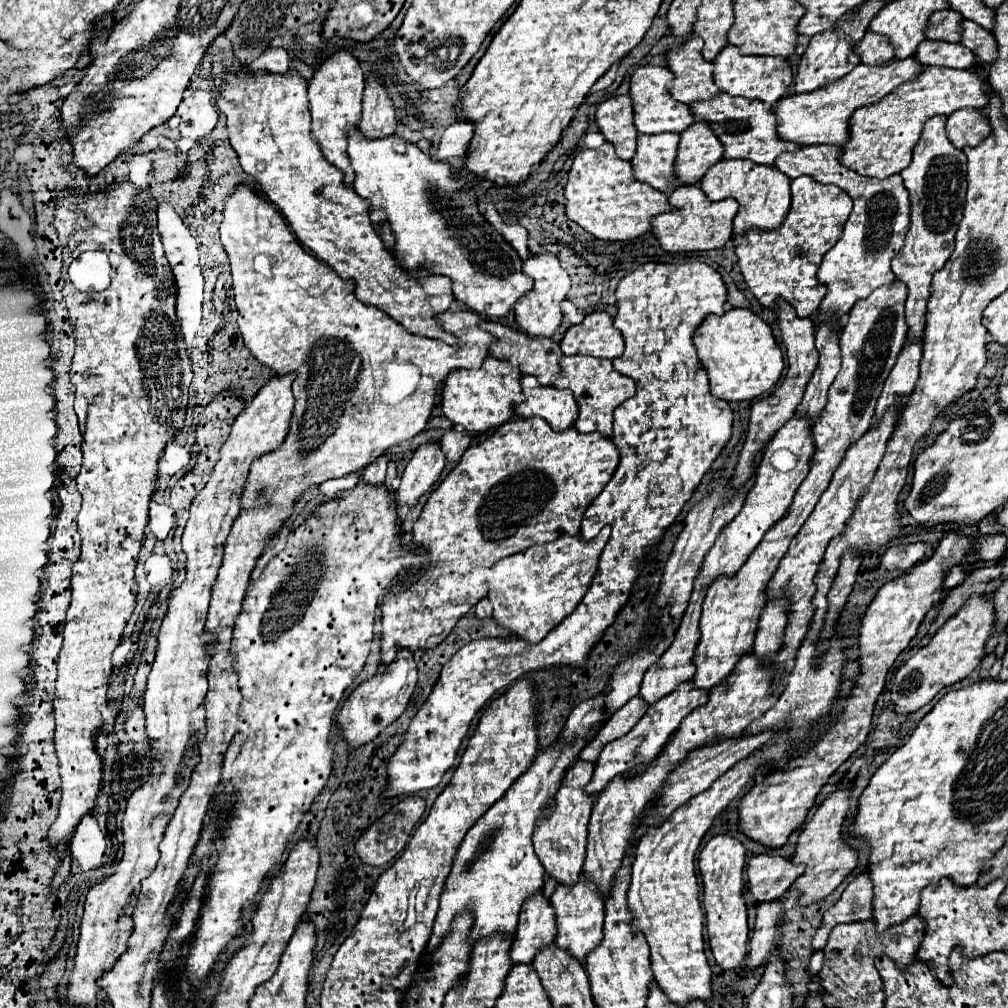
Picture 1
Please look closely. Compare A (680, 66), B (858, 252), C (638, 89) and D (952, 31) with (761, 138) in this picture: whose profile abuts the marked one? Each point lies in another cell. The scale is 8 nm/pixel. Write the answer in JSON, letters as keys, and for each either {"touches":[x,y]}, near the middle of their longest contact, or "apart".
{"A":{"touches":[705,100]},"B":{"touches":[786,152]},"C":{"touches":[692,112]},"D":"apart"}

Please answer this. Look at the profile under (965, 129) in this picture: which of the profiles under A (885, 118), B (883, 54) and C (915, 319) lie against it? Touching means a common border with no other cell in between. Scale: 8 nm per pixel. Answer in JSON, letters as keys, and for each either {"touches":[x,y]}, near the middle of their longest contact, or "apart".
{"A":{"touches":[964,108]},"B":"apart","C":{"touches":[948,137]}}

